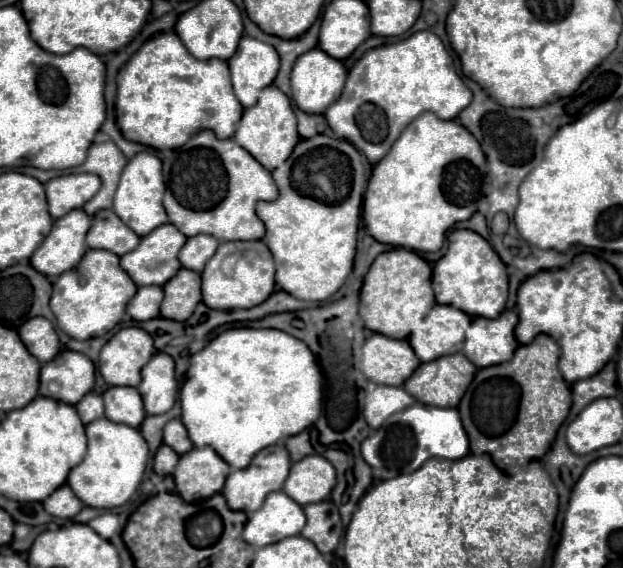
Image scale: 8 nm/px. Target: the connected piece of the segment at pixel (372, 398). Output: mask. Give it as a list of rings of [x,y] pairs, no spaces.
[[[376,386],[374,392],[366,396],[366,406],[364,406],[364,418],[370,424],[370,428],[380,428],[386,420],[386,416],[408,408],[416,400],[398,386]]]

